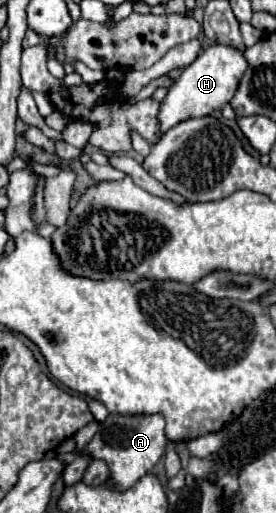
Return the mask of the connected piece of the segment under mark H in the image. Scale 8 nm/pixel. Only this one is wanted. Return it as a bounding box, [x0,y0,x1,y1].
[158,45,248,133]

